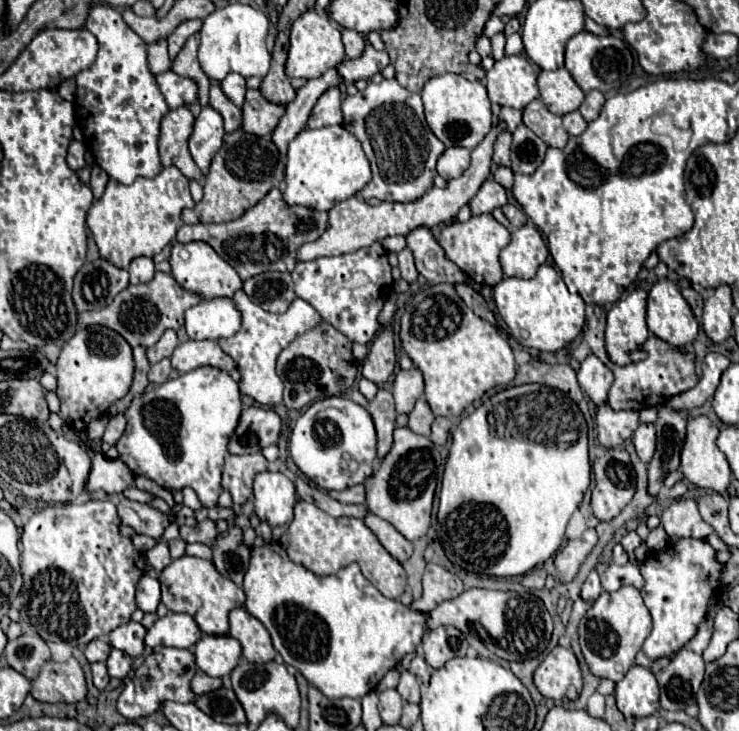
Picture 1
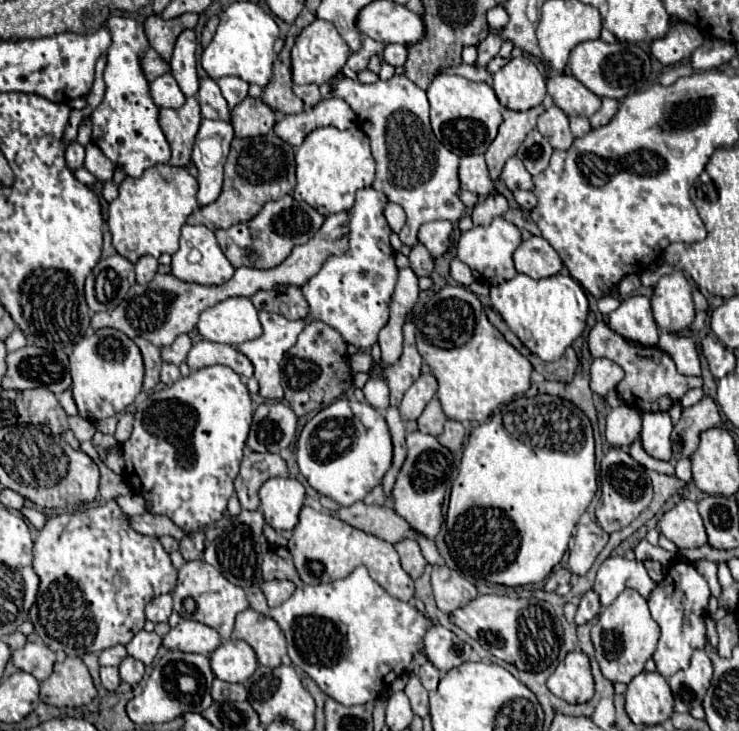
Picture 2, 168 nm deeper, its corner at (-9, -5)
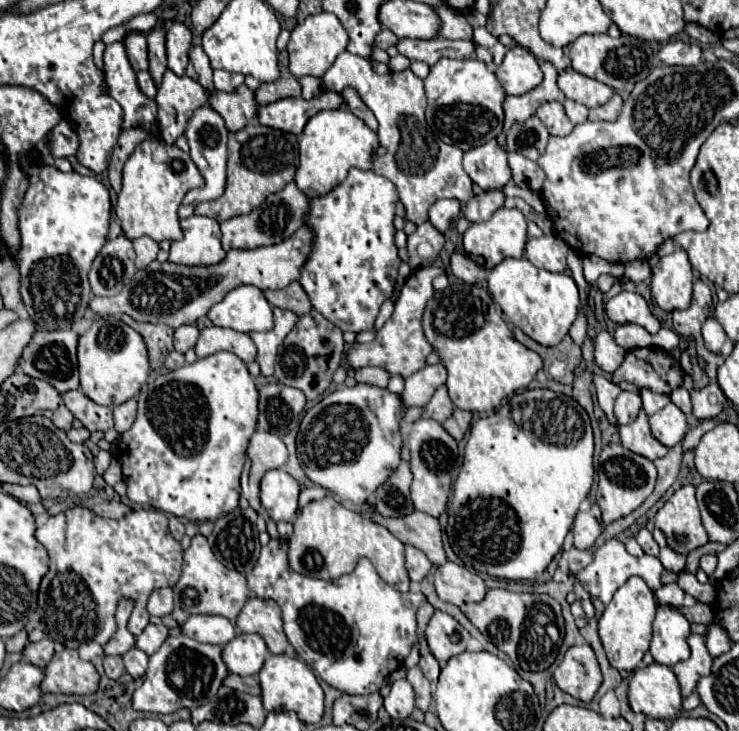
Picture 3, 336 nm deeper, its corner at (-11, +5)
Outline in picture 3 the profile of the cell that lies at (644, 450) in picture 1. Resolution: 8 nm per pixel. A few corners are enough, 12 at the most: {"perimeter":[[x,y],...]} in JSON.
{"perimeter":[[674,403],[650,415],[652,435],[670,449],[686,435]]}

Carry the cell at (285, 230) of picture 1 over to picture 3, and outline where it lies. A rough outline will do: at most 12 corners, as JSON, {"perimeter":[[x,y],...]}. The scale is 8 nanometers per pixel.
{"perimeter":[[288,183],[222,221],[222,247],[276,245],[304,225],[308,197]]}

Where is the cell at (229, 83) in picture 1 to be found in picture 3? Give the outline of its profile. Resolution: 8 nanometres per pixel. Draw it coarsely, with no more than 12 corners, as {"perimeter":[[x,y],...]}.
{"perimeter":[[224,69],[214,71],[218,91],[238,89],[244,83],[242,73]]}

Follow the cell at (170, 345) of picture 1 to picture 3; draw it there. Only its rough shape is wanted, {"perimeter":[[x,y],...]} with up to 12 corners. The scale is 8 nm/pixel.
{"perimeter":[[182,325],[174,331],[174,349],[186,353],[196,345],[198,329]]}

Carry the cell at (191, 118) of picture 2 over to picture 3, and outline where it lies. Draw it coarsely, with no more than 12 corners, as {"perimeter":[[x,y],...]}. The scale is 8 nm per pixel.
{"perimeter":[[164,73],[156,103],[162,139],[174,145],[208,101],[188,75]]}

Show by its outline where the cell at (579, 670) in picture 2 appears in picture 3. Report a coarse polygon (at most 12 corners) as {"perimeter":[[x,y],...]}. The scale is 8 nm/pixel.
{"perimeter":[[588,643],[570,647],[554,671],[564,693],[588,703],[602,673]]}

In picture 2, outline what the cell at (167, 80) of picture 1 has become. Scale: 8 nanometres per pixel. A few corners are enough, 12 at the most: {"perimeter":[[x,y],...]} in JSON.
{"perimeter":[[170,73],[150,81],[158,107],[180,107],[186,99]]}

